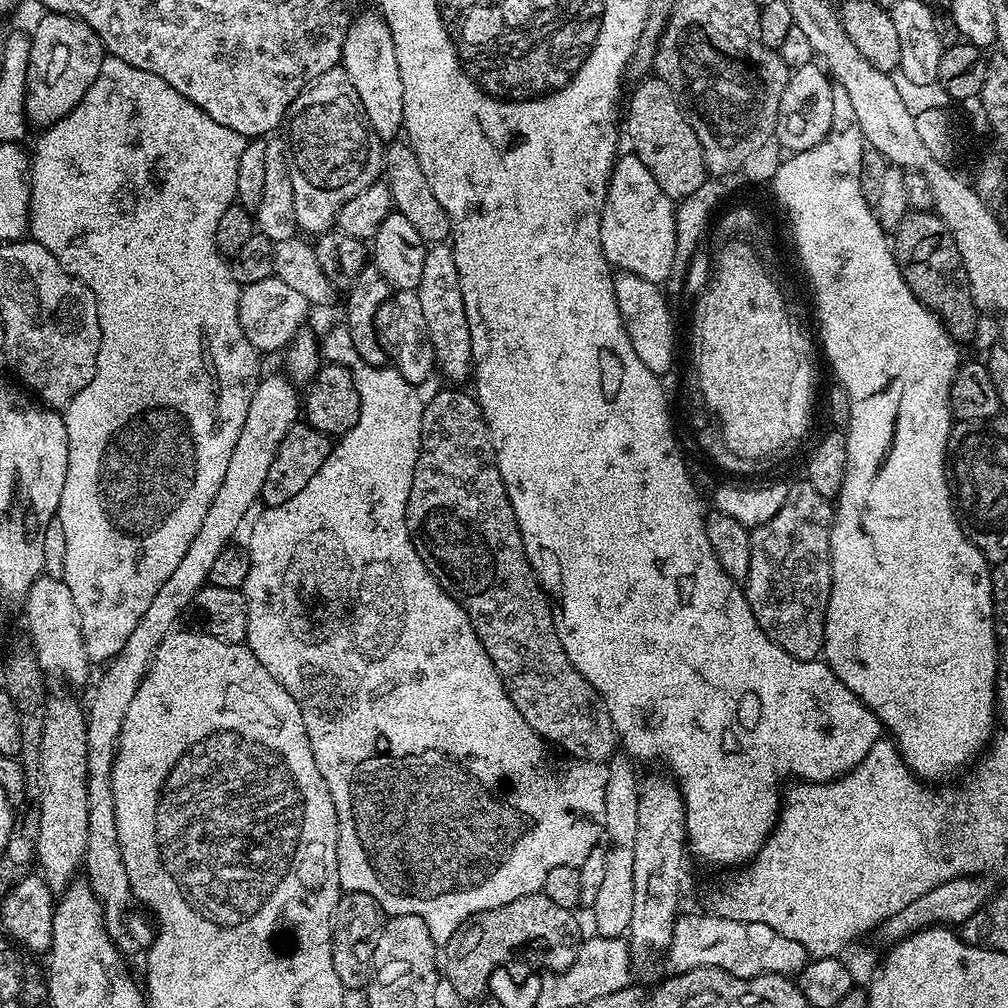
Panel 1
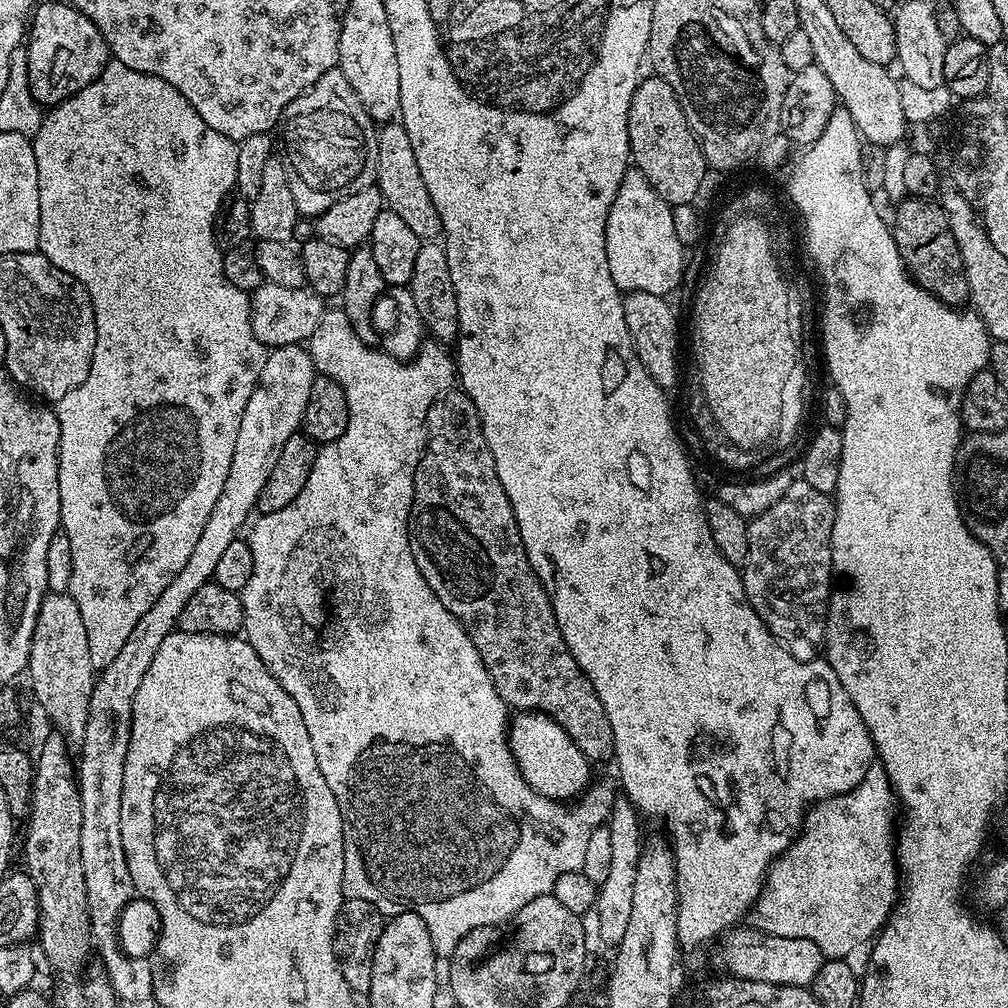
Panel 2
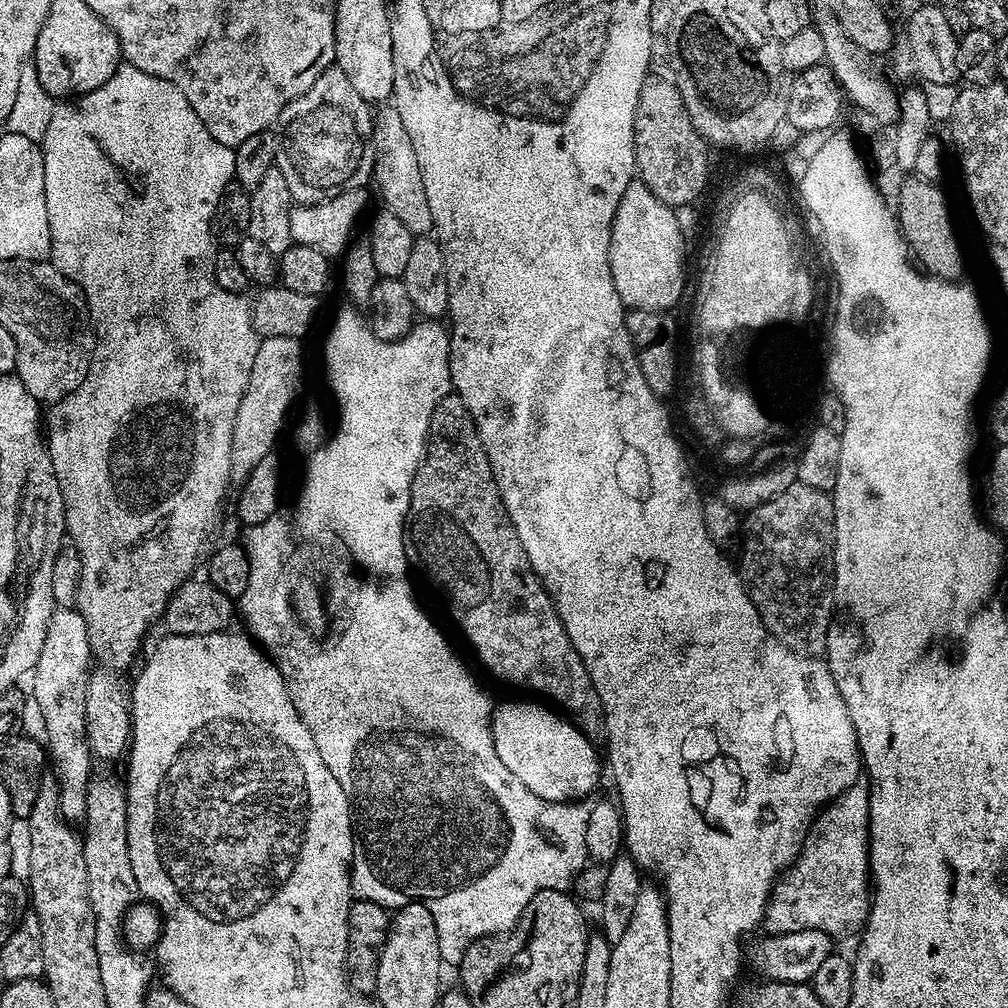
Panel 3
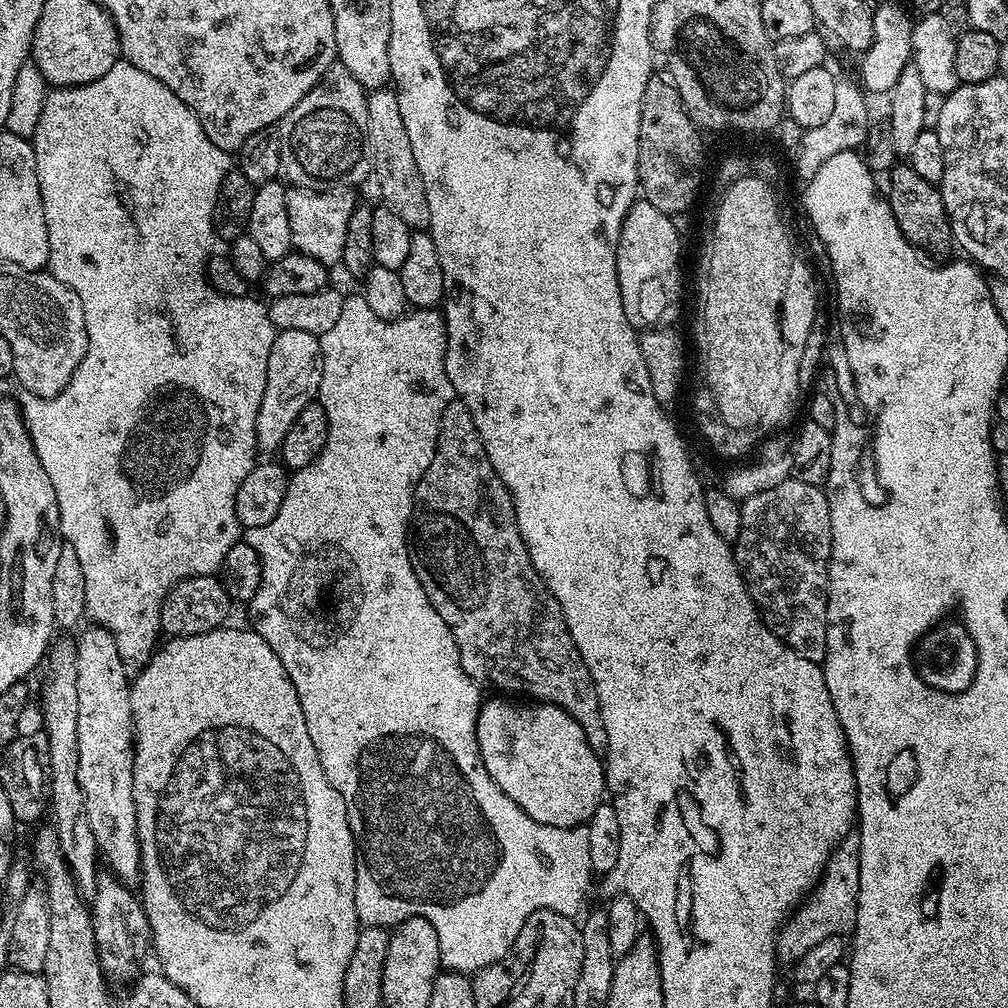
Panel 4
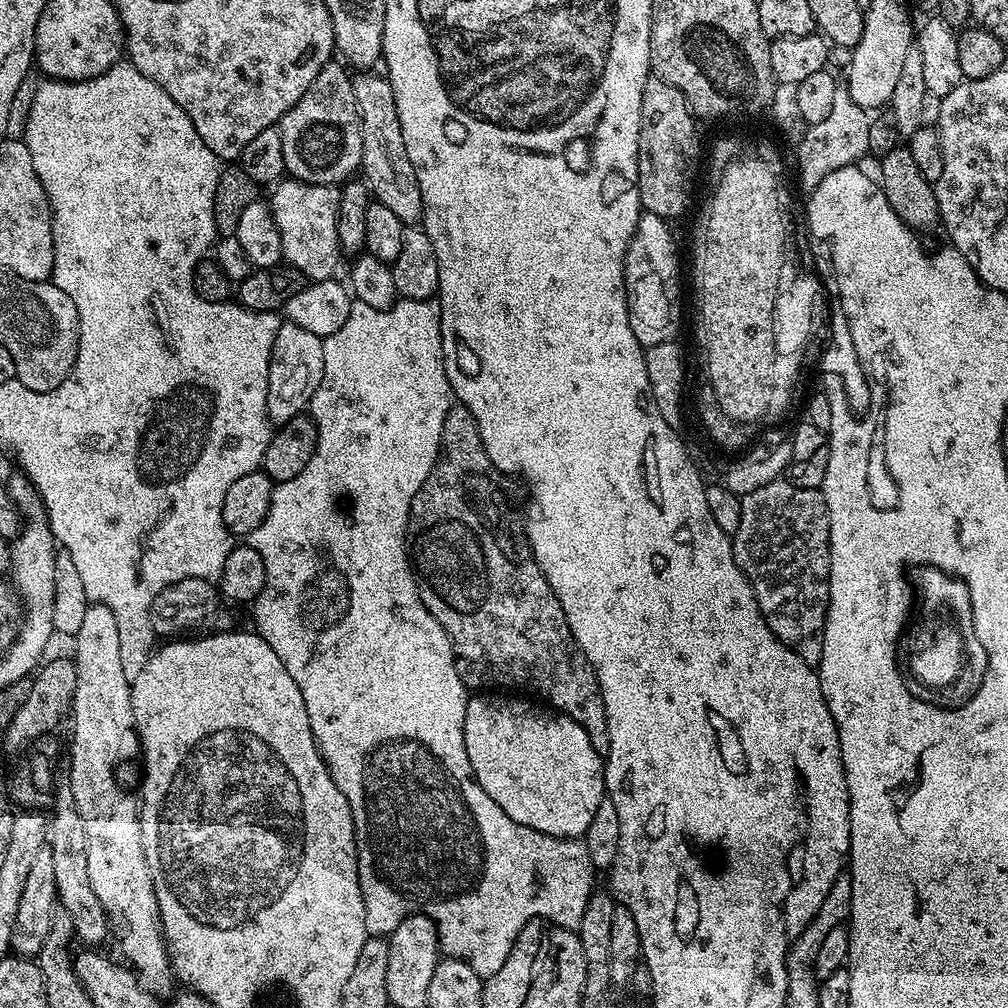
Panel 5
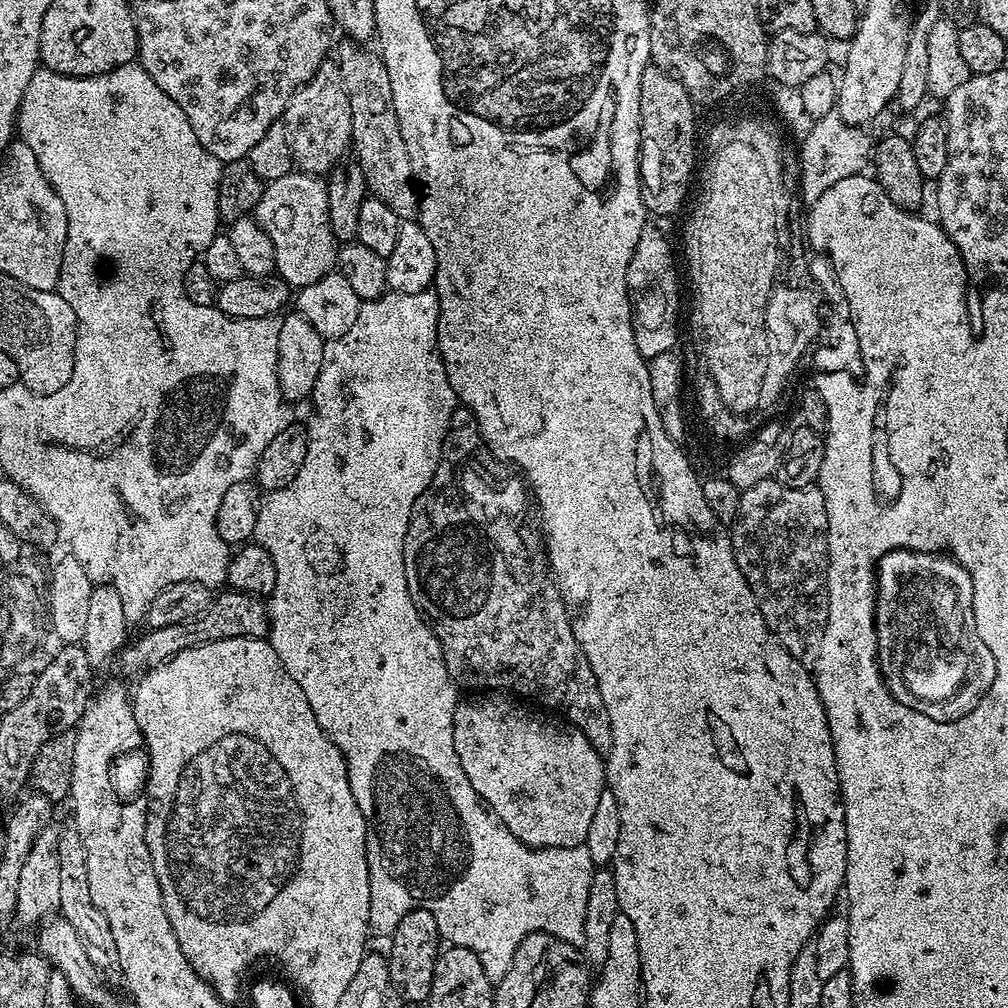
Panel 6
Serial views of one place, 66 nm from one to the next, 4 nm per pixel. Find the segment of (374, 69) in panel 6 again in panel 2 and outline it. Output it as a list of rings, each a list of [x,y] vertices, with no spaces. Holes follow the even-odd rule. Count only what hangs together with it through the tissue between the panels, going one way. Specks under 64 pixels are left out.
[[[388,122],[377,131],[376,141],[378,162],[374,184],[380,190],[387,211],[398,214],[422,242],[435,241],[442,232],[440,215],[426,182],[422,182],[422,170],[418,170],[418,158],[414,158],[414,146],[410,146],[410,134],[406,134],[403,123]]]

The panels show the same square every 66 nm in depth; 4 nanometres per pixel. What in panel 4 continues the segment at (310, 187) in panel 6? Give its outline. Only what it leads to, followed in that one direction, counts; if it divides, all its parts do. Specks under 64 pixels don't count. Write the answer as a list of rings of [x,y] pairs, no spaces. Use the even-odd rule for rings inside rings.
[[[293,187],[286,198],[286,214],[290,216],[290,238],[293,249],[329,266],[340,264],[342,246],[346,246],[346,226],[354,214],[358,197],[351,187],[310,192]]]

